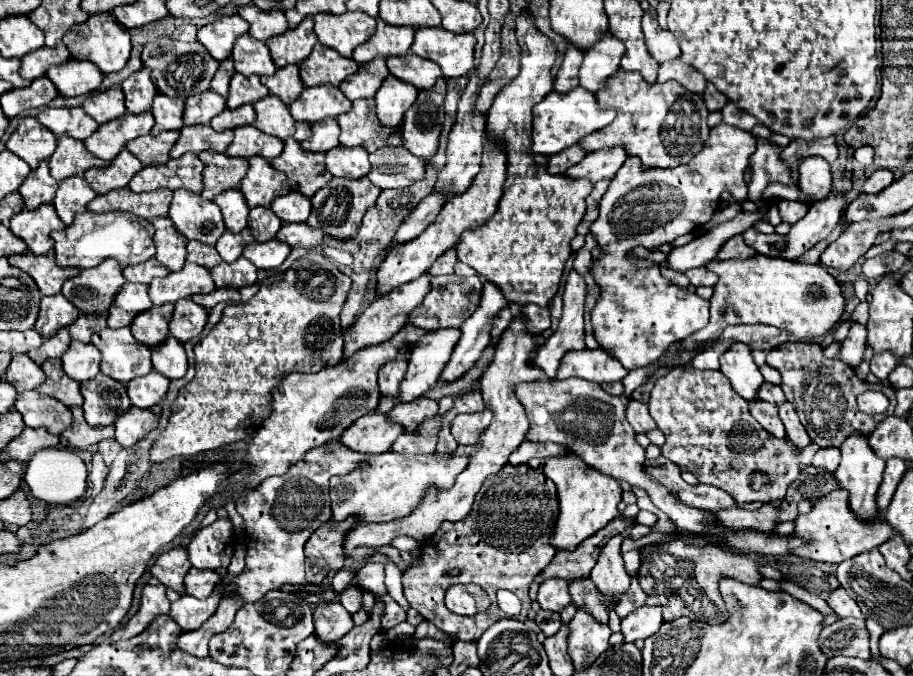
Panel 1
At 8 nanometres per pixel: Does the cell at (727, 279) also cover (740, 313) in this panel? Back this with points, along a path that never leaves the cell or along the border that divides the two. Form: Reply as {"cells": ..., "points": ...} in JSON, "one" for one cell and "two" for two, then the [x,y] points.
{"cells":"one","points":[[741,311]]}

